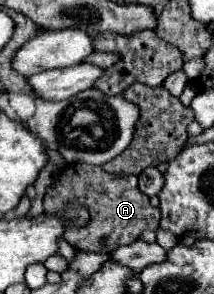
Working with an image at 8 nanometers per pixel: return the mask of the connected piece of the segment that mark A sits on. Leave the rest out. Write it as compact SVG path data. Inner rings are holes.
M74 163L66 165L62 175L48 187L44 195L44 211L56 213L64 207L64 203L76 201L90 209L90 223L82 229L76 229L74 225L68 225L66 241L80 249L80 251L100 251L100 249L116 249L120 245L128 245L136 241L142 231L150 229L156 231L160 223L160 213L156 207L150 207L150 199L138 191L138 179L136 177L118 177L108 175L104 169L96 165L86 163ZM108 237L110 247L104 247L102 239Z

